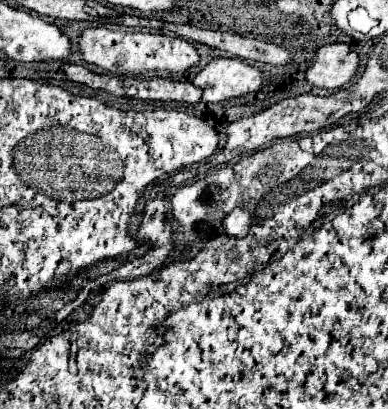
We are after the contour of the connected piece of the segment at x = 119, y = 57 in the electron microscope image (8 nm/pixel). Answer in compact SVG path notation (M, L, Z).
M106 26L88 28L82 32L80 52L88 64L94 64L114 76L148 76L162 70L170 74L186 74L192 66L200 62L198 50L182 38L146 32L120 32Z

